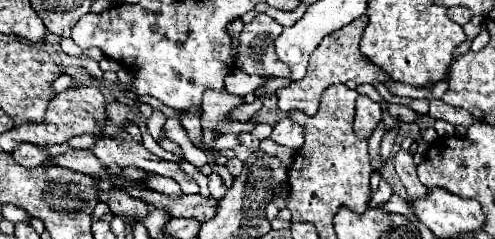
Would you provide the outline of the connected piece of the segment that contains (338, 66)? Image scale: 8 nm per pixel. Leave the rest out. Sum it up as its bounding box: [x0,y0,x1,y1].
[278,16,386,114]

